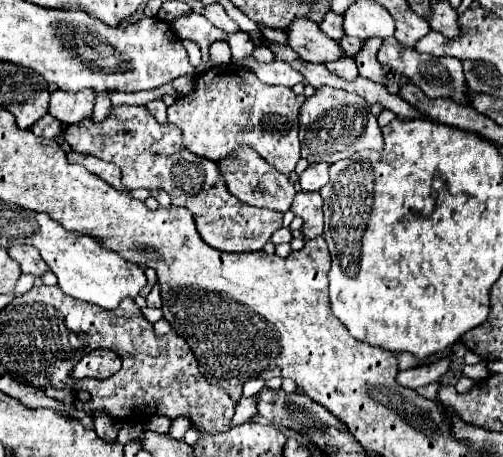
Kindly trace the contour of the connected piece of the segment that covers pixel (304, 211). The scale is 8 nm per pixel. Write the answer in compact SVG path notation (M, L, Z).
M297 192L295 200L291 204L291 212L295 216L303 218L303 240L311 240L323 234L323 200L319 196L319 192Z

